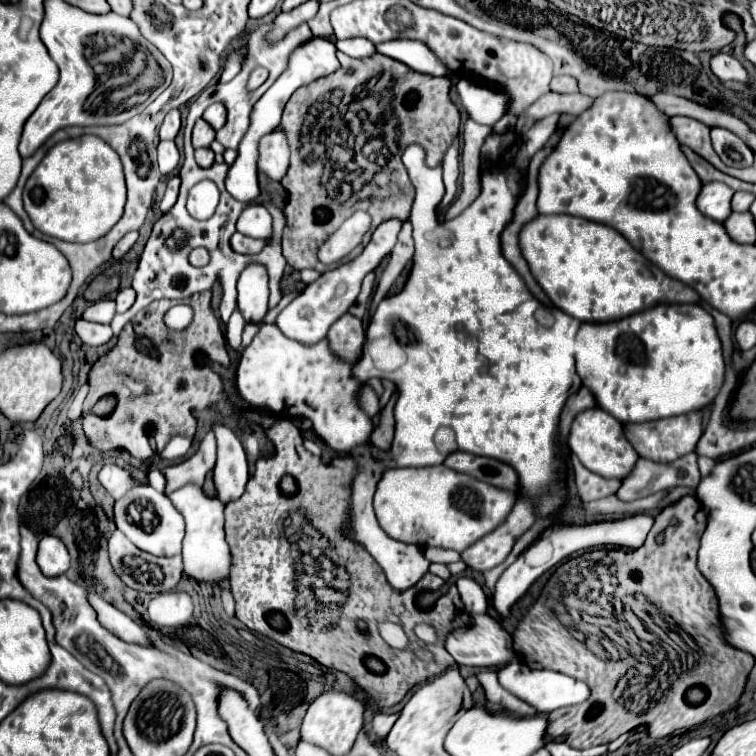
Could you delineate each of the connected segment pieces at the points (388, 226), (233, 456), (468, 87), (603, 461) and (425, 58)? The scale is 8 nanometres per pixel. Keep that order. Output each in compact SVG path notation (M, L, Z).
M387 219L387 221L383 221L373 231L371 241L367 243L367 247L363 249L363 253L357 259L353 259L353 261L349 261L349 263L333 269L333 271L323 273L317 281L313 281L311 285L307 285L305 291L293 299L276 319L275 325L281 329L281 333L287 335L289 339L299 339L303 343L307 341L309 345L317 343L319 339L326 337L331 325L355 303L355 299L359 295L359 289L361 289L363 277L369 271L373 271L385 255L391 253L393 245L397 241L397 233L399 233L401 225L403 225L403 221L399 221L399 219Z
M219 421L213 423L213 433L217 439L217 465L213 469L217 497L223 503L229 503L239 499L245 491L249 479L247 459L241 441L227 425Z
M461 79L461 85L457 85L457 89L463 107L467 109L469 117L477 123L491 127L505 115L507 97L503 93L475 85L469 79Z
M589 409L585 413L579 413L579 417L575 417L569 433L569 449L573 455L579 457L583 465L587 465L587 469L599 473L601 477L623 479L639 459L639 455L623 435L621 423L603 409Z
M387 41L377 45L377 51L381 55L387 55L395 61L405 63L409 69L417 71L417 73L425 73L425 75L449 75L453 73L451 69L447 69L433 53L429 47L425 47L419 41Z

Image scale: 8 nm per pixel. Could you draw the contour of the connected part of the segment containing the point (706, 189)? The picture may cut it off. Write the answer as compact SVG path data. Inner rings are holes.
M723 183L701 185L697 197L697 209L713 221L725 221L731 215L731 197L733 189Z

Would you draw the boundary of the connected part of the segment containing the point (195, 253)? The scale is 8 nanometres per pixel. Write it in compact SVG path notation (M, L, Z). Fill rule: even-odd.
M203 247L193 249L193 251L189 253L189 263L195 265L195 267L203 267L203 265L209 263L209 253L207 253Z

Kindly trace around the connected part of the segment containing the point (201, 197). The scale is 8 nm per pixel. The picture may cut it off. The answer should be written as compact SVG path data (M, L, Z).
M213 181L197 183L187 197L187 211L195 219L209 219L219 203L219 189Z

